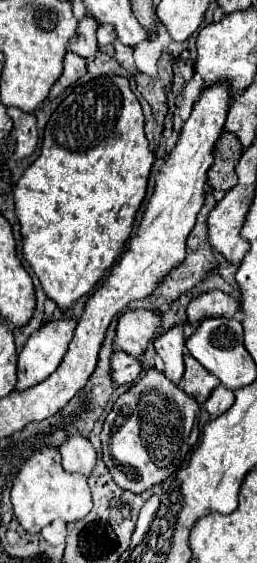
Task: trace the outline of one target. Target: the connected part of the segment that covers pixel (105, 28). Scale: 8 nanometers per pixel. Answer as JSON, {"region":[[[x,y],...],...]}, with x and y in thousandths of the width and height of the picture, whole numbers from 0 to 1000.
{"region":[[[389,44],[374,62],[381,62],[381,76],[389,80],[420,80],[420,76],[451,73],[451,55],[444,55],[436,44]]]}

